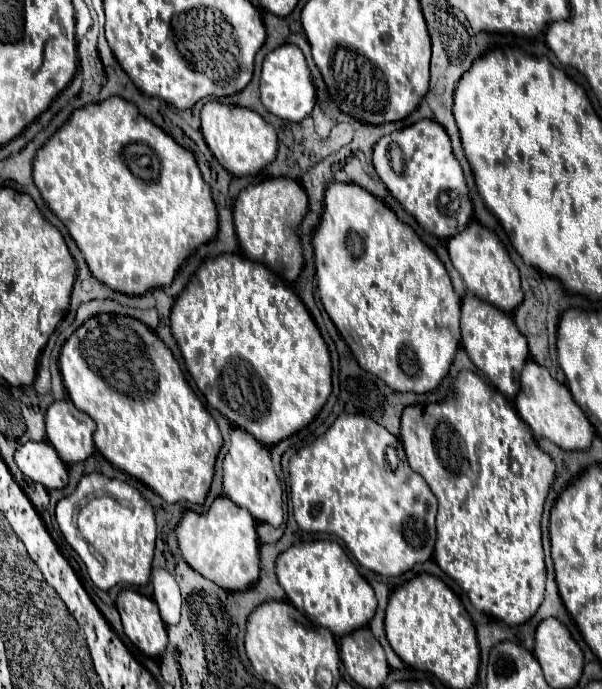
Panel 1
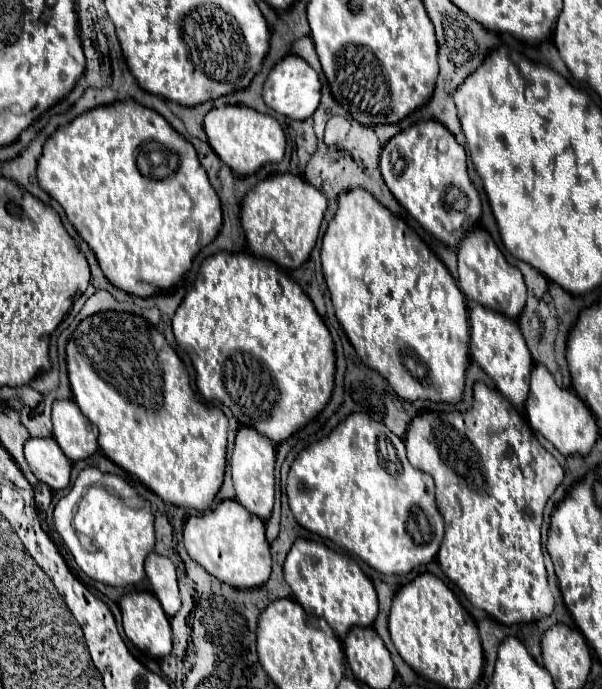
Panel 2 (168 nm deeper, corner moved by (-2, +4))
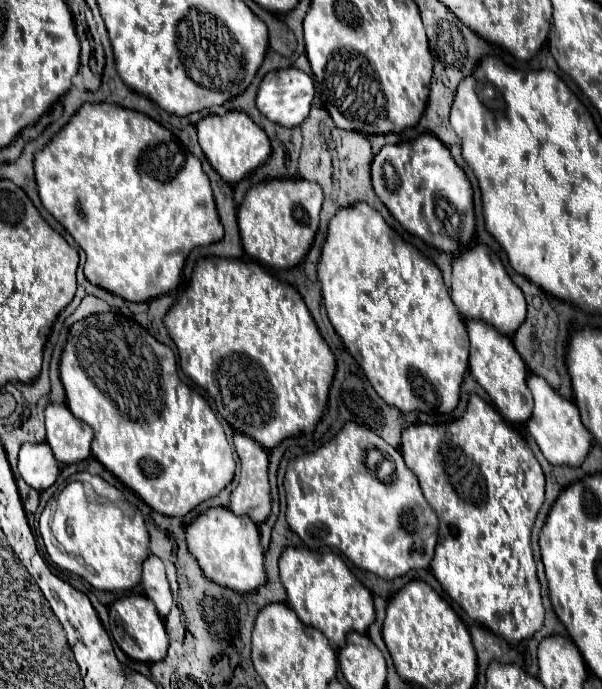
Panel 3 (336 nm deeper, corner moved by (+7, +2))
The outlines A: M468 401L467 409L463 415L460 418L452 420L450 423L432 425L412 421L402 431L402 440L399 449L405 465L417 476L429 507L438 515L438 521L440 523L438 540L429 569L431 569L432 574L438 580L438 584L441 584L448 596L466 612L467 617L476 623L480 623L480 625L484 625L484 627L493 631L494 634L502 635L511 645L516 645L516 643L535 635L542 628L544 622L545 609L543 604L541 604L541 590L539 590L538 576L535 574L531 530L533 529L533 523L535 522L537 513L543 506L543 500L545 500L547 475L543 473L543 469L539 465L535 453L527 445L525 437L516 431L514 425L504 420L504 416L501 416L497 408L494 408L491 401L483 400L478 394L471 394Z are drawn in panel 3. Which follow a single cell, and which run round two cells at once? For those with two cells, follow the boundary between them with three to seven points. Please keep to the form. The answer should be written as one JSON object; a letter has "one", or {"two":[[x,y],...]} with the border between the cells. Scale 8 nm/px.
{"A":"one"}

